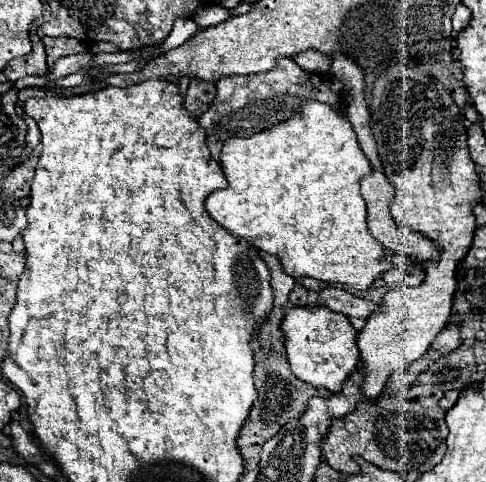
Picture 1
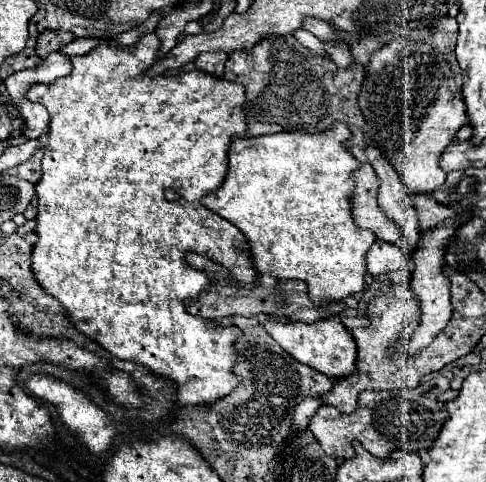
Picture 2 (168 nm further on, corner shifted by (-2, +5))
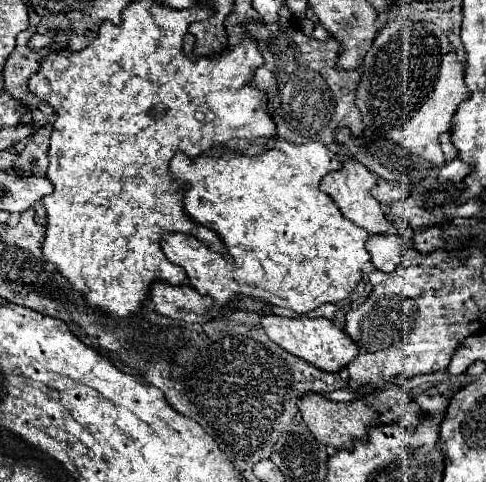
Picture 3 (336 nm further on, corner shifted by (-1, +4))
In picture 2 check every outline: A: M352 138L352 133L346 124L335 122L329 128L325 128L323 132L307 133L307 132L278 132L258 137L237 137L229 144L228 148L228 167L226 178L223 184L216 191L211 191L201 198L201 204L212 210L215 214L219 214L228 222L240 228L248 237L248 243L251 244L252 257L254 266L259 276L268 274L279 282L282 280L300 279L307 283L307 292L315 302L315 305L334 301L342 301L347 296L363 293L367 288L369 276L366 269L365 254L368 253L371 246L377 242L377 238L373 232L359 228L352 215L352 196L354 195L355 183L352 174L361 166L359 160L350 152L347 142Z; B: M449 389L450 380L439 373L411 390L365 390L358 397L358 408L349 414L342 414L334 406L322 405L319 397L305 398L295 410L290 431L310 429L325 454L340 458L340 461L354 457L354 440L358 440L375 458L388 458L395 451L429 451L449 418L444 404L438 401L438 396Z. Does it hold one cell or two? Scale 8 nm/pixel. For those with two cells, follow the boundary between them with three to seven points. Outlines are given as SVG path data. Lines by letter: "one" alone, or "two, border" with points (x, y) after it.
A: one
B: two, border (323, 405), (309, 418), (307, 427)

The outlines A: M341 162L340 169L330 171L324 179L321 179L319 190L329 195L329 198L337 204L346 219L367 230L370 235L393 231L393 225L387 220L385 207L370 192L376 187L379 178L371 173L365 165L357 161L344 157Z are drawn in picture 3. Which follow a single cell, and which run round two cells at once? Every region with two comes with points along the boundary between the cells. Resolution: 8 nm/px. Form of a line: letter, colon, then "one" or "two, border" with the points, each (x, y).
A: one

